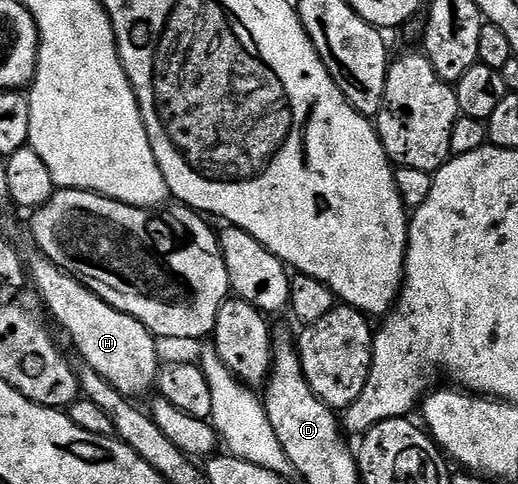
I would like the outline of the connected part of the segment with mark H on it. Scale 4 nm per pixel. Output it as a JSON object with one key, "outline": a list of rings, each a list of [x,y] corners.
{"outline":[[[39,250],[27,253],[26,268],[30,280],[36,283],[40,296],[62,327],[68,331],[74,347],[87,367],[93,368],[110,386],[117,388],[123,396],[137,398],[153,391],[157,383],[162,359],[156,349],[157,337],[148,331],[128,312],[119,312],[98,294],[89,290],[83,280],[64,272],[54,262],[50,262]]]}

